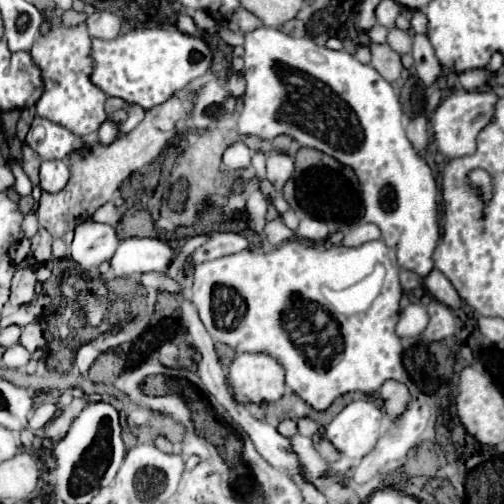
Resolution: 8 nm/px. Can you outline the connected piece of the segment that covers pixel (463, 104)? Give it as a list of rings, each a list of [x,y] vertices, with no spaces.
[[[463,88],[455,90],[451,96],[447,96],[439,108],[433,114],[435,124],[435,138],[437,148],[447,158],[459,158],[475,152],[475,140],[477,134],[491,122],[493,118],[493,106],[497,102],[497,96],[491,92],[467,92]]]

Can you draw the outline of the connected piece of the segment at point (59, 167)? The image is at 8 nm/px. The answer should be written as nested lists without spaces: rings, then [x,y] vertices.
[[[43,160],[39,168],[39,178],[41,178],[41,188],[45,192],[59,192],[65,188],[69,176],[67,162],[63,160]]]

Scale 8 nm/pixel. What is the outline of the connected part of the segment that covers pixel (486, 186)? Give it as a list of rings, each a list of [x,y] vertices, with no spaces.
[[[473,170],[473,172],[469,174],[469,182],[471,182],[473,186],[477,186],[485,198],[491,198],[491,176],[489,176],[487,172],[483,172],[483,170]]]

